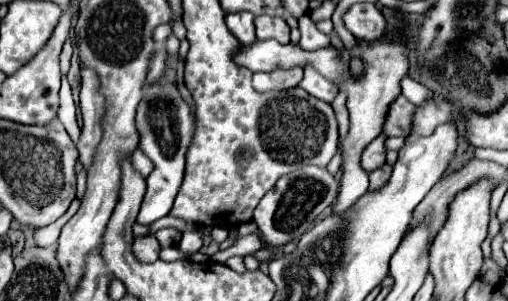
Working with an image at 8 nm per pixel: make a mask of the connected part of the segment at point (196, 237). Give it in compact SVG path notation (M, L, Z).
M198 228L198 230L186 230L186 232L182 234L182 240L180 240L178 248L180 248L182 252L186 252L186 254L194 254L194 252L198 252L198 250L202 248L204 238L206 238L206 232L200 230L200 228Z

